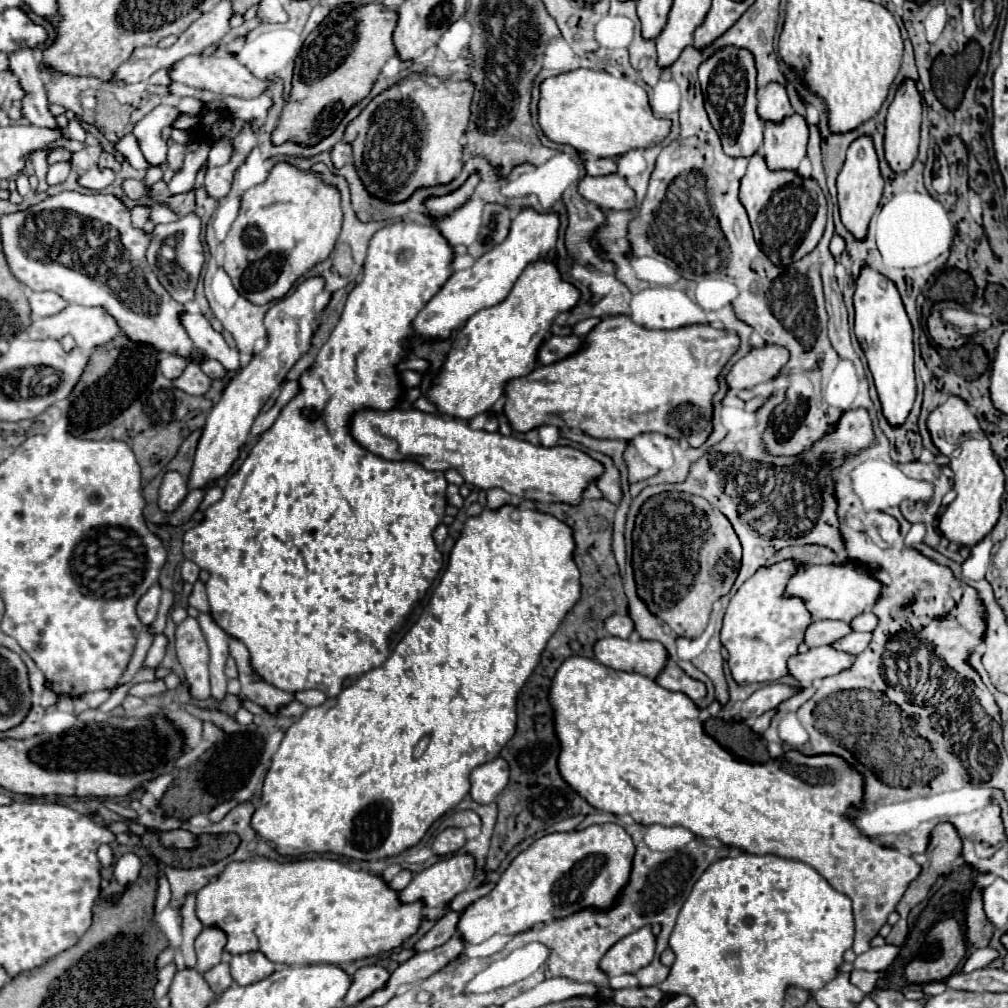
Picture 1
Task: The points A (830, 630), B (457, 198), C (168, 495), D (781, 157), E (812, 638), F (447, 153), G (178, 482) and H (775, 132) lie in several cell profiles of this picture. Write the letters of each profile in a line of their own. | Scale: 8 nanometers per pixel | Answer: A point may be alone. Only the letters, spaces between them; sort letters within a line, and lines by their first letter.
A E
B
C G
D H
F

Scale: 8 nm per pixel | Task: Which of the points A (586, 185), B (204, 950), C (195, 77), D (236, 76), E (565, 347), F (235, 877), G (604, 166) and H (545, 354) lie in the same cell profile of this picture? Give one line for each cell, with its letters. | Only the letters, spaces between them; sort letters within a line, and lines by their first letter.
A
B
C D
E H
F
G

